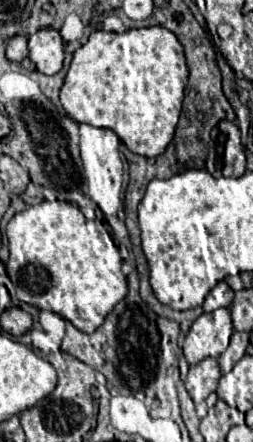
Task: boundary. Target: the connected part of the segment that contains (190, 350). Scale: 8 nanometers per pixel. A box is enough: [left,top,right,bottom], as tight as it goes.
[184,308,234,364]

